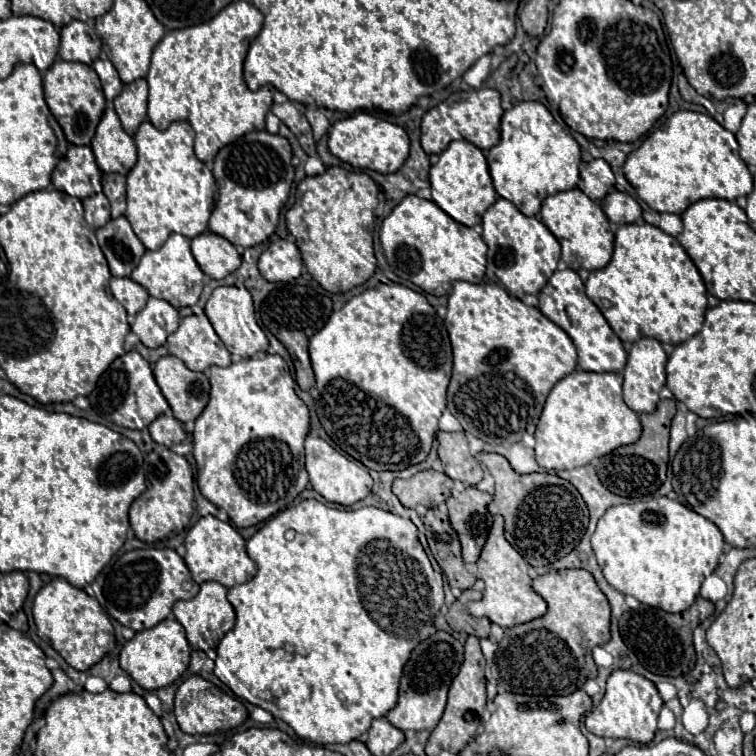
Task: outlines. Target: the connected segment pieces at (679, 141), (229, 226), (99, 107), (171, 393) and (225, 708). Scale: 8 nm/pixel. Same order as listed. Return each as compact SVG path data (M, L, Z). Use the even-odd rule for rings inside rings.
M677 111L673 113L665 125L655 129L639 149L629 153L625 161L625 177L635 187L639 199L643 199L651 209L659 213L677 213L681 215L691 203L707 197L719 197L727 201L735 201L737 197L747 197L753 191L753 177L739 157L739 145L731 131L721 127L713 117L707 113L695 111Z
M267 131L247 133L247 135L239 137L237 141L225 145L217 153L215 165L213 165L213 175L215 175L215 181L219 185L219 201L217 201L217 205L211 213L209 231L217 233L217 235L225 237L227 241L231 241L233 245L241 245L241 247L255 247L255 245L267 241L275 233L275 227L279 223L281 207L289 199L291 183L293 183L293 177L295 177L295 169L291 165L291 145L289 145L289 141L281 135L271 135Z
M57 59L43 75L43 89L45 101L57 123L63 127L67 141L73 145L91 145L107 103L97 73L89 65Z
M173 355L161 357L155 363L153 375L165 399L171 405L173 415L181 421L195 421L209 401L209 381L205 373L195 373Z
M191 675L177 689L175 717L177 717L177 723L179 723L183 733L189 733L189 735L215 735L215 733L239 727L249 717L249 713L247 713L245 705L239 699L227 695L225 691L215 687L211 681L199 677L199 675Z

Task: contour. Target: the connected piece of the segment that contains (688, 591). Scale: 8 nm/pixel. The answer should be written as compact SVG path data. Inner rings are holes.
M659 497L607 509L597 523L597 529L591 537L591 545L597 555L599 567L611 587L615 587L623 595L639 599L643 605L657 607L667 613L681 613L687 611L697 599L703 579L717 569L717 561L723 553L725 539L717 525L713 525L709 519L701 517L693 509L681 505L679 501Z

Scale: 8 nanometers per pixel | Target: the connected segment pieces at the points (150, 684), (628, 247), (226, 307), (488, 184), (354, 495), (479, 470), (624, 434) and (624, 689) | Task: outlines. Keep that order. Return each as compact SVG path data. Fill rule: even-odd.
M165 619L151 629L135 633L135 637L125 643L119 655L121 667L133 677L137 685L141 685L147 691L157 691L161 687L173 685L187 671L189 659L191 659L191 649L187 643L185 629L175 619Z
M649 223L617 227L613 257L607 267L589 275L585 293L623 343L645 335L679 345L699 333L707 311L707 289L695 263L675 237Z
M235 285L233 287L217 287L205 305L205 313L207 313L215 333L221 337L221 341L225 343L225 347L231 355L239 355L239 357L247 359L259 351L269 349L269 341L255 319L251 293L245 287L235 287Z
M451 141L439 155L439 161L431 167L429 183L433 191L433 203L437 203L457 223L473 227L481 223L483 213L497 201L497 191L489 175L489 165L479 147L469 141Z
M309 435L307 441L305 441L305 467L307 467L309 481L311 481L313 489L321 497L325 497L329 503L351 507L371 493L371 487L373 487L371 475L365 469L357 467L347 457L343 457L341 453L337 453L327 441L323 441L319 437Z
M463 431L459 433L437 433L439 441L439 459L445 467L445 473L455 481L465 481L469 485L477 485L483 479L483 467L469 453L467 437Z
M575 371L563 377L547 395L541 419L535 431L535 457L547 471L575 469L595 457L603 457L621 445L635 443L641 437L641 423L621 395L623 377L619 373Z
M613 671L607 679L607 691L603 701L591 709L585 717L585 727L597 737L629 739L635 743L651 743L657 731L657 717L663 707L663 699L657 687L635 671Z

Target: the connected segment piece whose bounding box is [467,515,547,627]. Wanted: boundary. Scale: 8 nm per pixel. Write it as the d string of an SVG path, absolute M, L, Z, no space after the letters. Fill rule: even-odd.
M497 515L491 527L491 533L487 537L487 543L481 551L481 557L477 561L479 567L479 579L485 581L485 593L483 599L477 603L467 603L467 611L473 617L487 617L491 623L497 623L499 627L515 627L527 621L533 621L547 611L547 603L543 597L539 597L531 587L531 577L527 575L527 561L507 543L503 537L503 517Z

